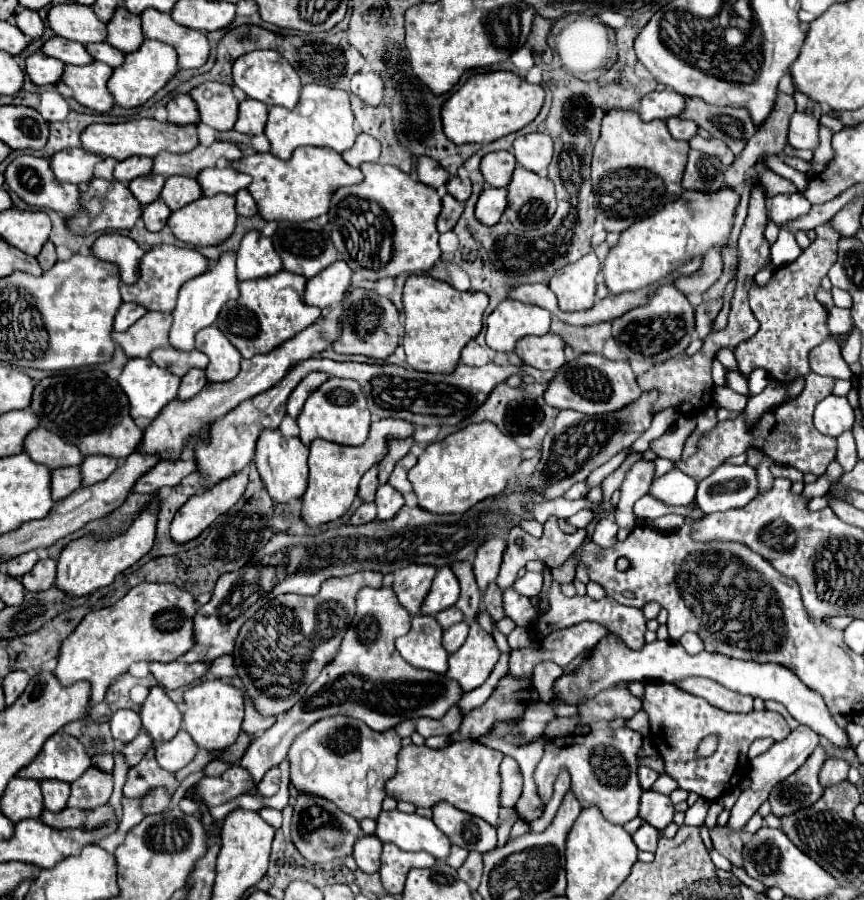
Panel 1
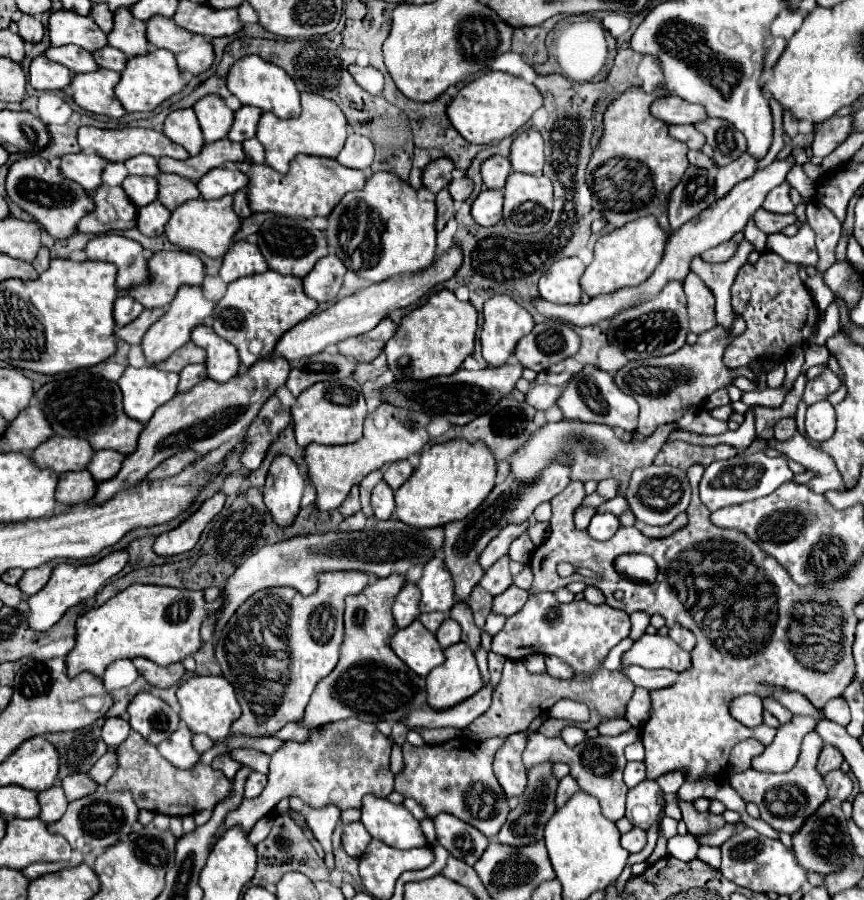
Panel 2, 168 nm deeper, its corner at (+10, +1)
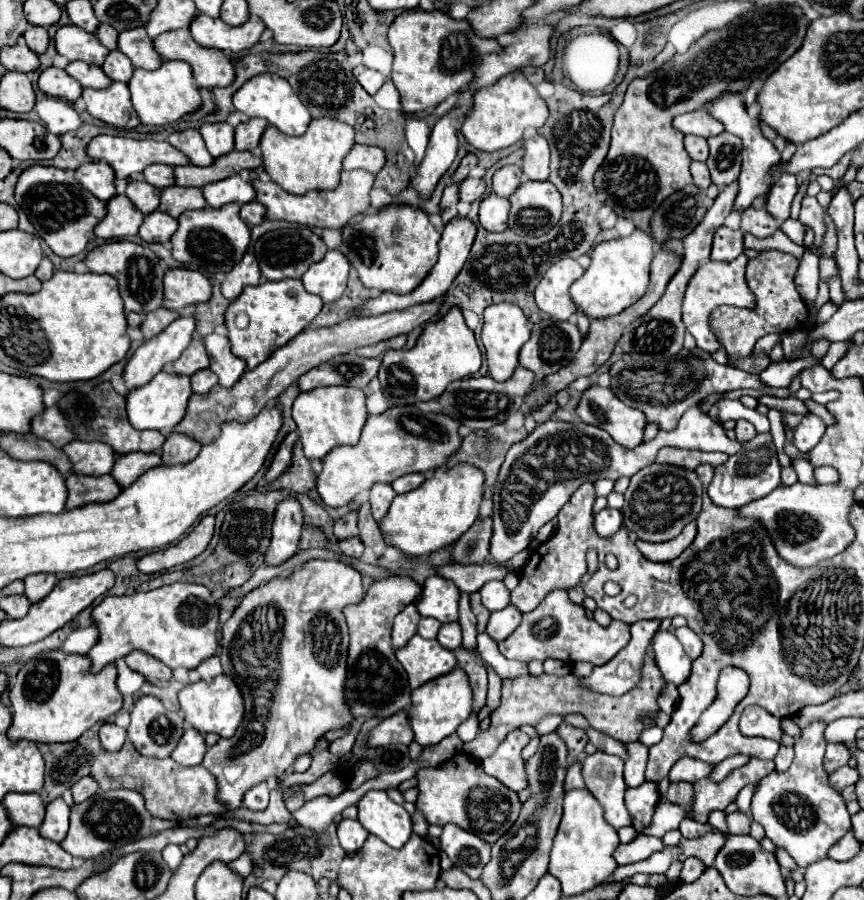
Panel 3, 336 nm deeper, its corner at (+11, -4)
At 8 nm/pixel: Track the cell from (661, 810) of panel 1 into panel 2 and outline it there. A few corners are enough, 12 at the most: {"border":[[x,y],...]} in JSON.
{"border":[[655,780],[627,792],[627,820],[649,830],[663,804]]}

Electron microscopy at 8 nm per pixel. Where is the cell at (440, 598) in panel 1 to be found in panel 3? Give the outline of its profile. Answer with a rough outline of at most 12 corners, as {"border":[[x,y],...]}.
{"border":[[432,575],[416,607],[440,623],[458,619],[460,591],[454,581]]}

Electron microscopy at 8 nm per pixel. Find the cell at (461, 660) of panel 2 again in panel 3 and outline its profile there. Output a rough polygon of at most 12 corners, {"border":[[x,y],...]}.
{"border":[[460,667],[412,691],[422,747],[452,735],[472,711]]}

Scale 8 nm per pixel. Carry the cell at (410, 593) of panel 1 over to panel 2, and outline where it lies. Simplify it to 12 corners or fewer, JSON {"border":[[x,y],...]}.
{"border":[[405,582],[393,602],[397,628],[419,618],[419,590]]}

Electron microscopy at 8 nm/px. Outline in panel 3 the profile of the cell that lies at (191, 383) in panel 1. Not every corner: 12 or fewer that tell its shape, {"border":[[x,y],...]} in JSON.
{"border":[[210,369],[190,377],[194,393],[208,393],[218,383]]}

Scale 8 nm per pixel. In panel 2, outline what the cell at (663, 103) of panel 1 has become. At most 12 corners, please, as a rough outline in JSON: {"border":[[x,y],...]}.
{"border":[[677,96],[651,106],[653,116],[667,124],[697,124],[707,120],[705,108]]}

